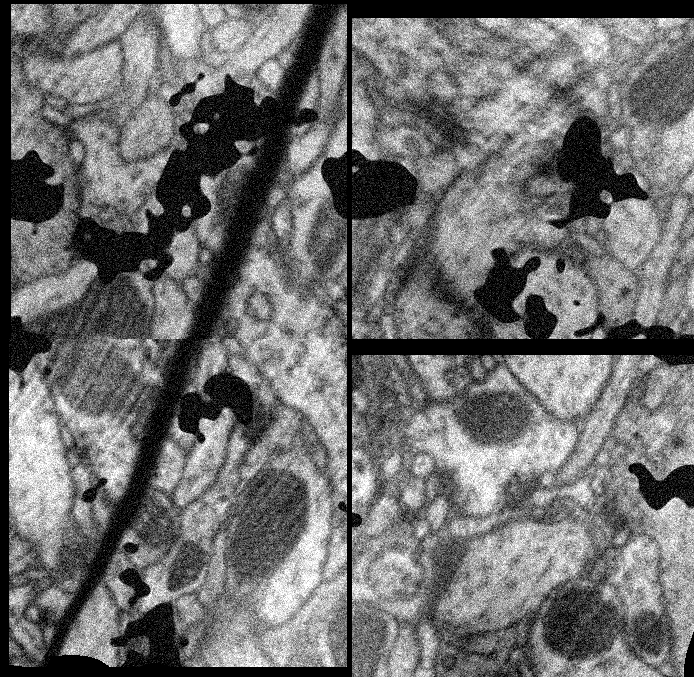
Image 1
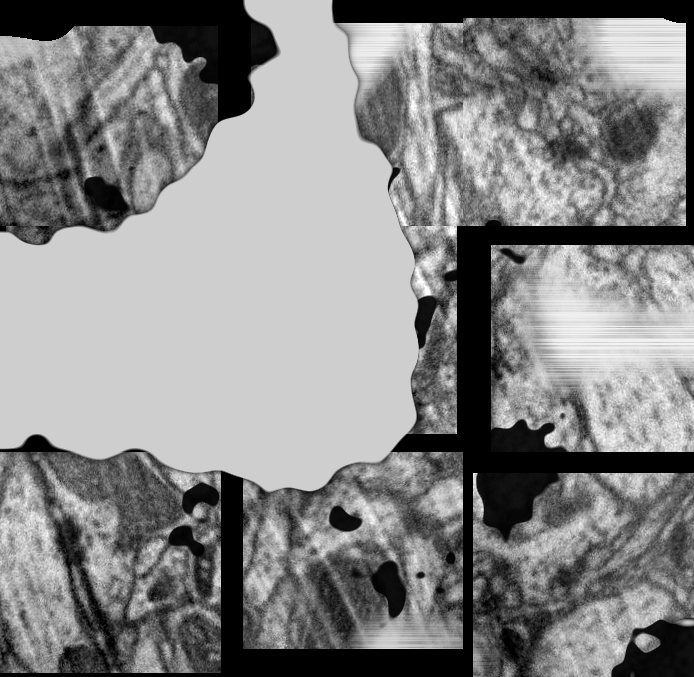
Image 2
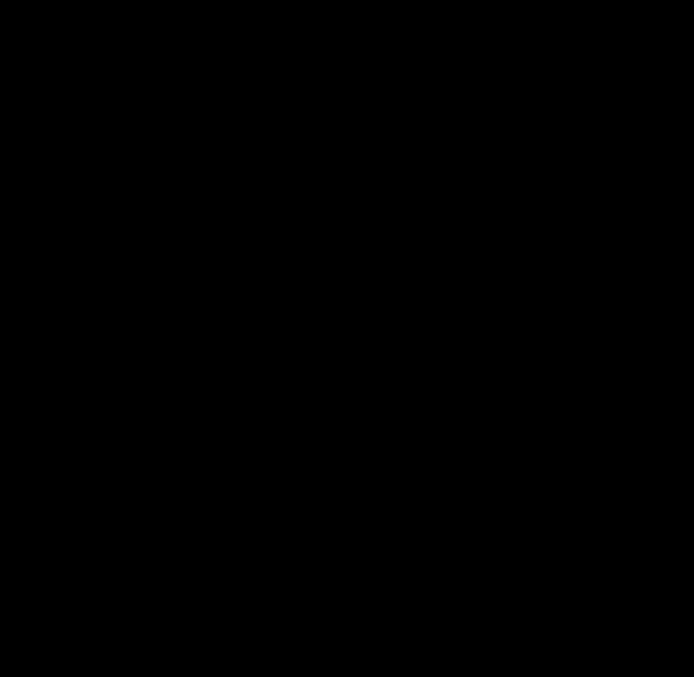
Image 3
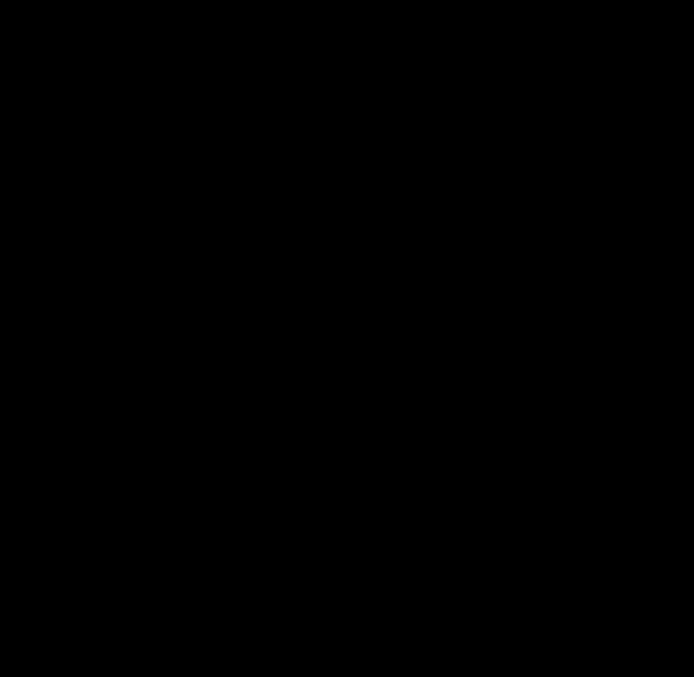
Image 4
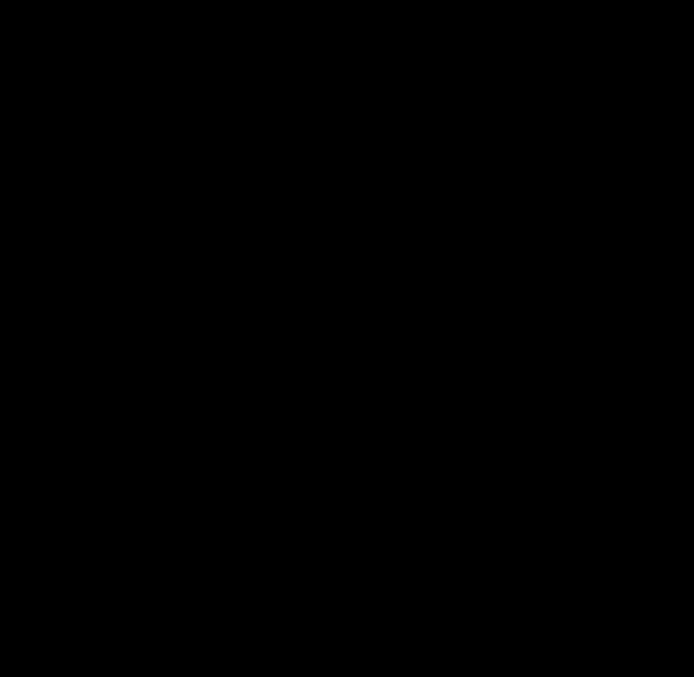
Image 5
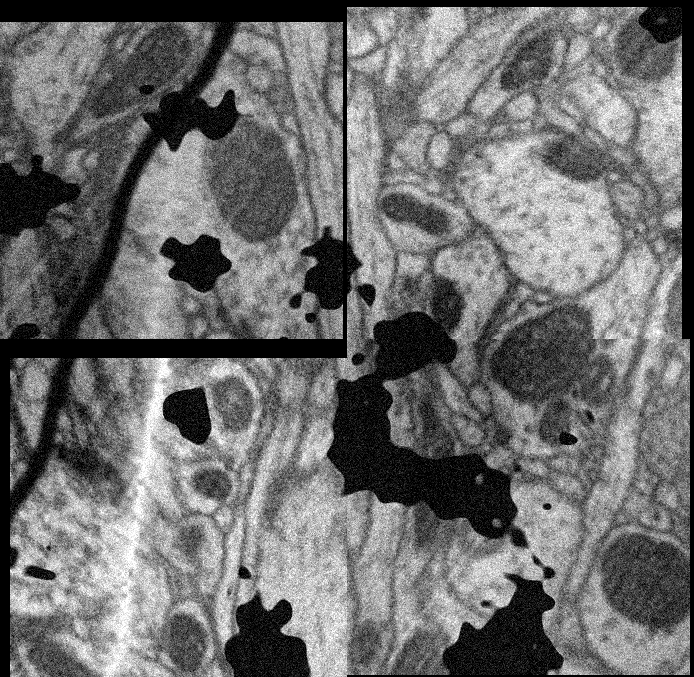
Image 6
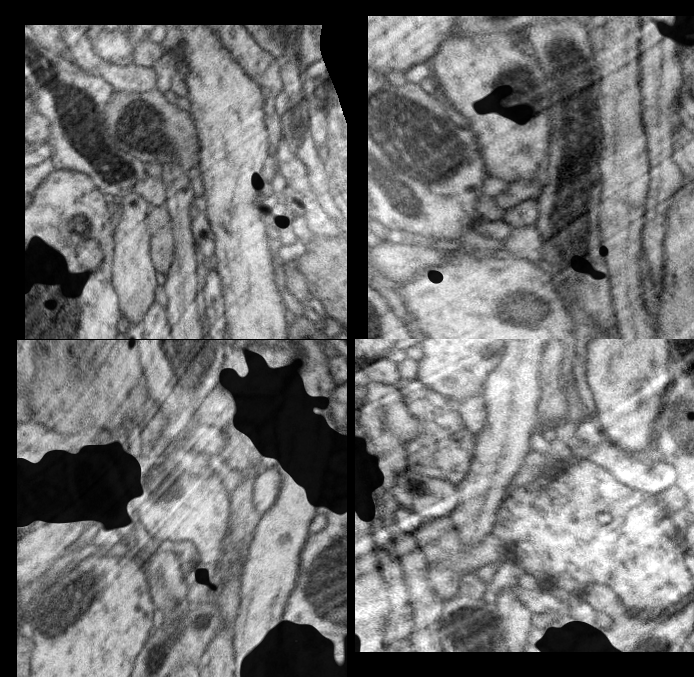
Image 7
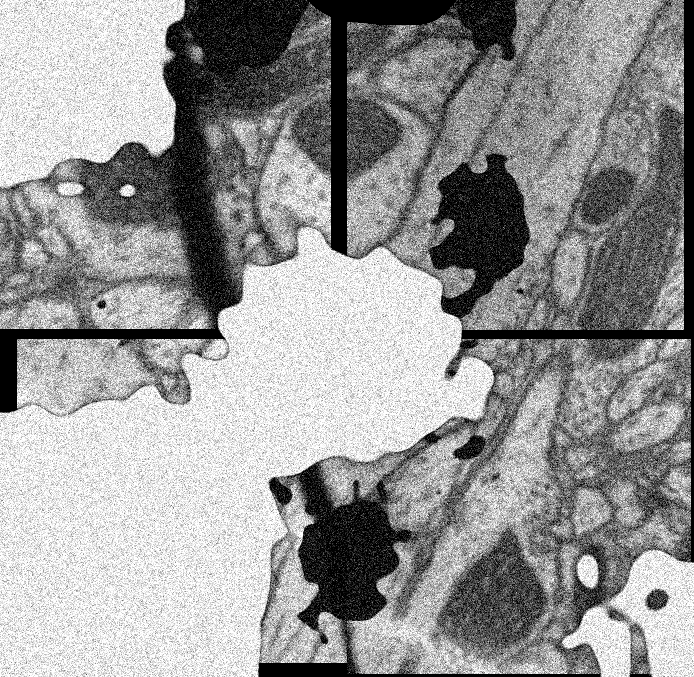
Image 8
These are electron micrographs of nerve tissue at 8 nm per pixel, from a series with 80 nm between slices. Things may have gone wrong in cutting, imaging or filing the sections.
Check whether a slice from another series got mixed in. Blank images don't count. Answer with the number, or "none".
8

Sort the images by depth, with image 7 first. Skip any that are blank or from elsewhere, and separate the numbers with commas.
7, 6, 1, 2

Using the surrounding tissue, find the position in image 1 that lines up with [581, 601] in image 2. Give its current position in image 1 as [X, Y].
[521, 520]

